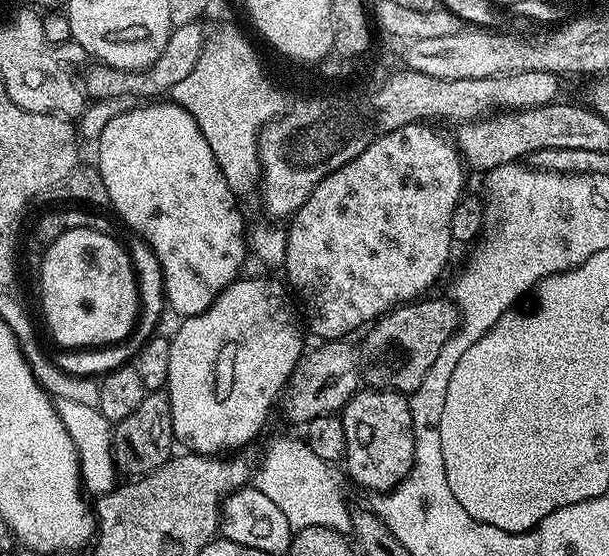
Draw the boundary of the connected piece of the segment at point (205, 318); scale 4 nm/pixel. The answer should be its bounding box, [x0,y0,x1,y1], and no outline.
[165,277,305,457]

